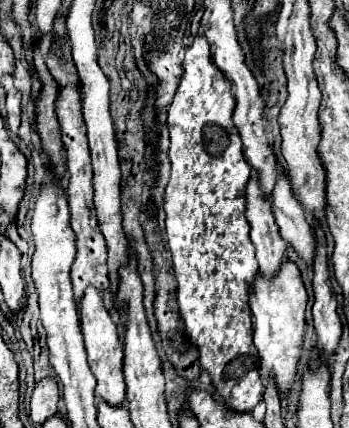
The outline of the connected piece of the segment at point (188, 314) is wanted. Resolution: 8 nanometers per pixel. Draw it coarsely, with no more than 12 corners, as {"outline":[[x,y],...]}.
{"outline":[[205,37],[167,111],[165,235],[187,335],[263,399],[251,168]]}

